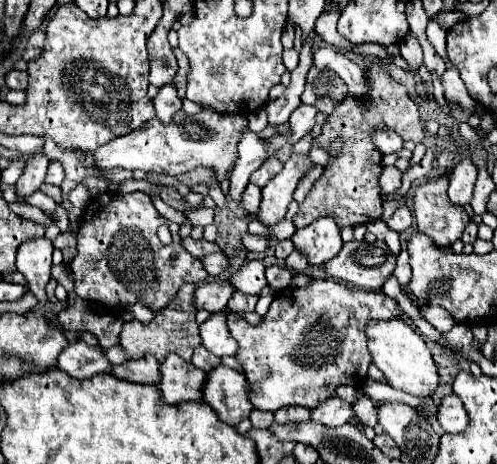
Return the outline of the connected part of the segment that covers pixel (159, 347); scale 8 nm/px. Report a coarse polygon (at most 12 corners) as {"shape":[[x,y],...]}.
{"shape":[[193,284],[155,314],[129,320],[119,344],[127,358],[177,352],[191,362],[201,344]]}

